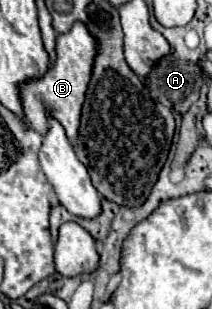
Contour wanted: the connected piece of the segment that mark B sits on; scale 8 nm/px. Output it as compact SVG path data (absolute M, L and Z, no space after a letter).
M74 23L74 27L66 35L56 37L56 53L58 53L56 67L50 67L40 81L24 83L22 105L24 105L26 119L30 121L32 129L36 129L40 135L48 133L48 111L50 111L50 115L58 119L60 125L66 129L66 137L70 139L70 143L76 143L78 127L80 127L80 109L84 103L84 93L90 81L90 73L92 73L96 43L82 23Z

